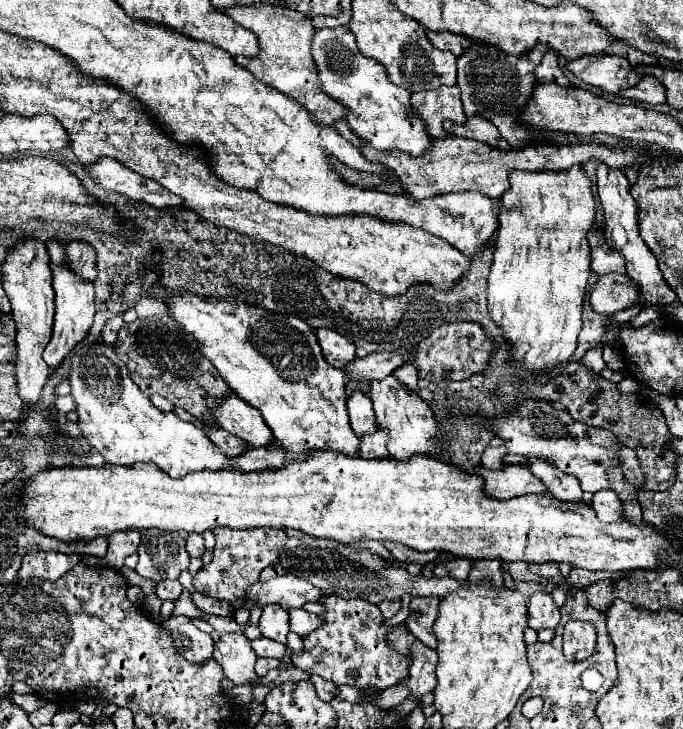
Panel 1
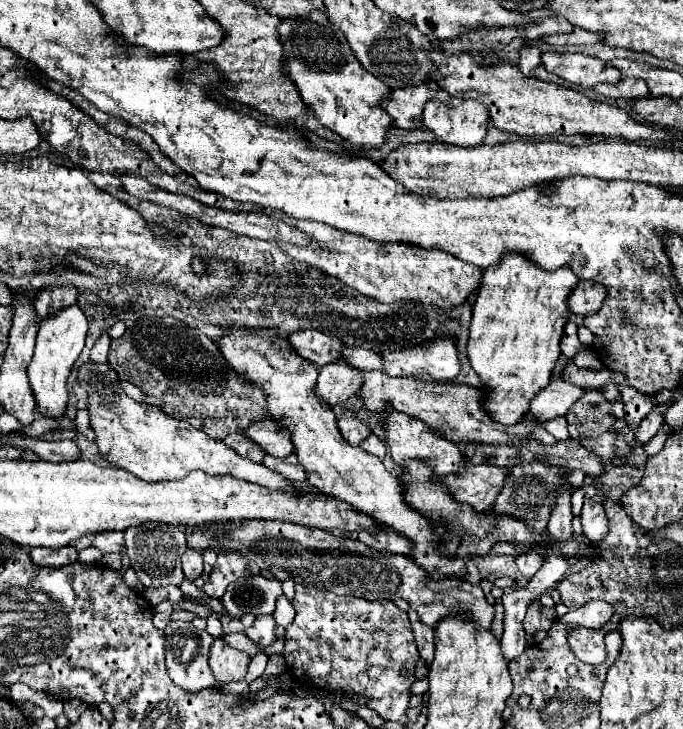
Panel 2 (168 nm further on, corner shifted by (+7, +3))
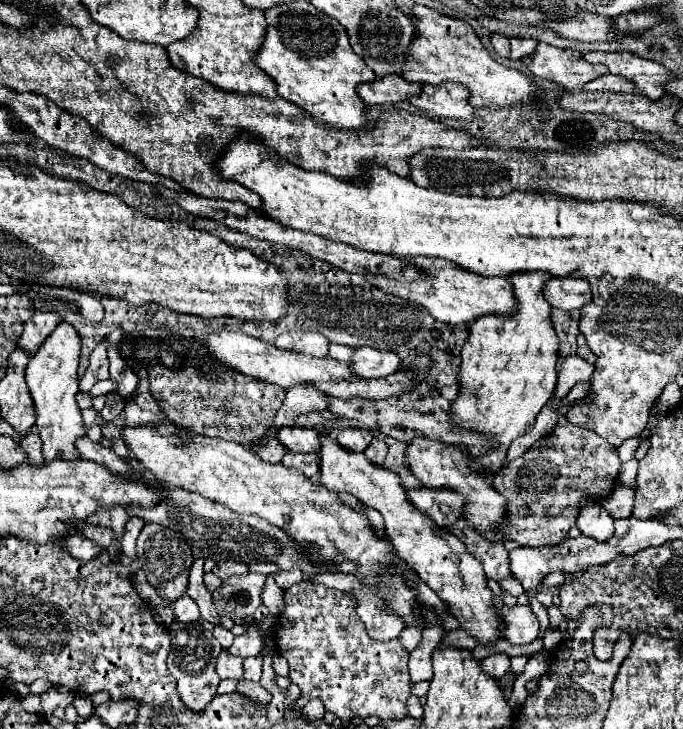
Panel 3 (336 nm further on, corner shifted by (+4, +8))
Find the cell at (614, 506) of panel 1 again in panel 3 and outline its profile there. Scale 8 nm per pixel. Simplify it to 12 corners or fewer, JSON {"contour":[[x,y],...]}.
{"contour":[[589,502],[577,516],[583,536],[605,542],[613,518],[601,504]]}

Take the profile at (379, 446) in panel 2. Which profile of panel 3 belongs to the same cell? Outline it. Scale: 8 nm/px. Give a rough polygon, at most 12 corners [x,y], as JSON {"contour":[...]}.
{"contour":[[375,438],[365,450],[371,464],[381,466],[387,456],[383,438]]}

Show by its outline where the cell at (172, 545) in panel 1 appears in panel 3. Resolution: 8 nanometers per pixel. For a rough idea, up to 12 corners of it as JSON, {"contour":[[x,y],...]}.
{"contour":[[147,524],[137,556],[163,600],[187,592],[189,544]]}

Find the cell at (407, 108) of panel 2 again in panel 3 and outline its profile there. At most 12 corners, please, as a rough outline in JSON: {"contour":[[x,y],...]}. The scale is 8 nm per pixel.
{"contour":[[401,76],[361,82],[365,104],[395,104],[421,92]]}

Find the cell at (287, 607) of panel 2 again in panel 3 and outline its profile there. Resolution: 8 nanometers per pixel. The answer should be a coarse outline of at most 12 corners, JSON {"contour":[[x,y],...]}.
{"contour":[[273,574],[265,580],[261,600],[279,614],[283,608],[283,590],[275,584]]}

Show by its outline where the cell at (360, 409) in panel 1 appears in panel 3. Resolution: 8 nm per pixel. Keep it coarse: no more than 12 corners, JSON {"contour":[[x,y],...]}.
{"contour":[[345,428],[337,444],[349,452],[363,452],[373,440],[369,430]]}

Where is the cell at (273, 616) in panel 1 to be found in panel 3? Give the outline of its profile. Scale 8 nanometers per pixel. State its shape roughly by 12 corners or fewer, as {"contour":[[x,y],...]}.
{"contour":[[255,628],[237,636],[229,654],[249,658],[261,652],[261,636]]}

